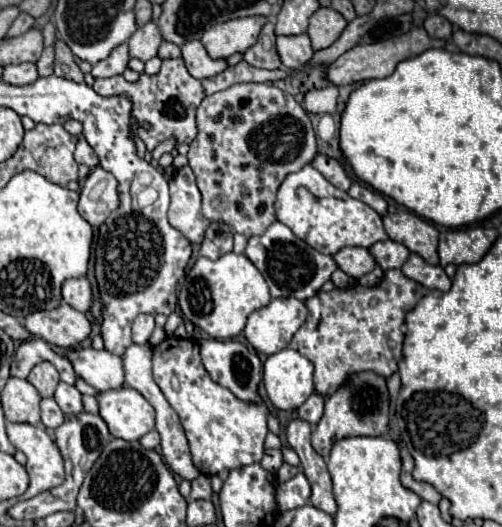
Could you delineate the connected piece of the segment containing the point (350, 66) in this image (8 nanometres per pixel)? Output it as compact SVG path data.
M412 29L400 37L392 37L386 41L378 41L378 43L368 43L368 45L360 43L360 45L348 49L346 53L342 53L334 63L328 65L326 79L332 85L348 85L348 83L358 83L358 81L368 81L368 79L384 79L384 77L392 75L398 61L404 61L406 57L414 57L436 45L438 43L434 39L430 39L430 35L424 29Z

